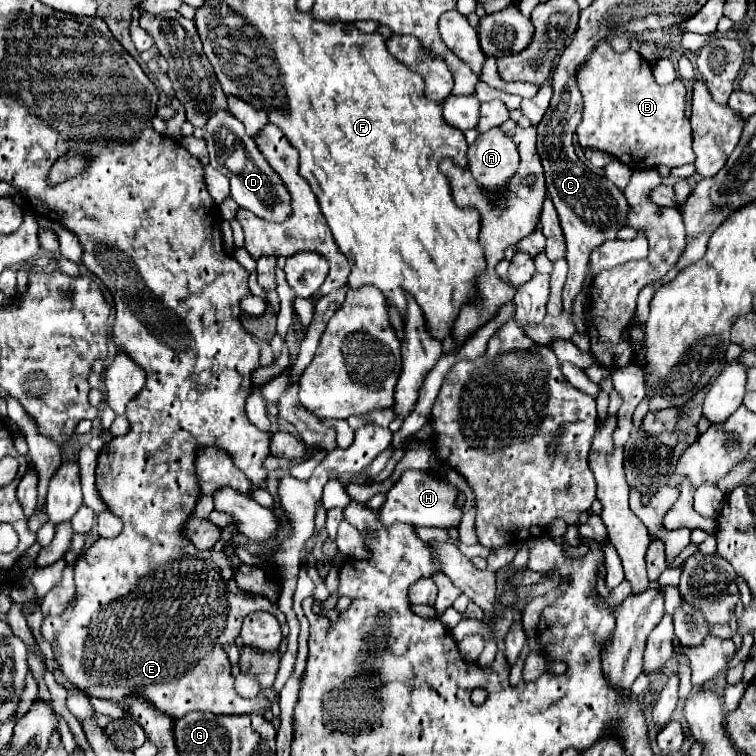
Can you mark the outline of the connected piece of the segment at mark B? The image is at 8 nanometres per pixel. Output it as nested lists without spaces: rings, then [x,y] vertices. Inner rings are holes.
[[[601,42],[581,64],[577,82],[583,94],[583,116],[577,126],[583,148],[603,150],[633,170],[659,164],[675,168],[695,162],[691,124],[685,118],[687,90],[681,78],[669,86],[659,86],[641,54],[635,50],[617,54],[609,42]]]

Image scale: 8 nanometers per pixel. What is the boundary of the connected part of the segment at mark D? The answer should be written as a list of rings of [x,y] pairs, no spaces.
[[[217,110],[209,118],[205,126],[205,140],[211,160],[209,164],[229,178],[231,196],[241,208],[251,210],[255,216],[267,222],[283,222],[287,220],[287,216],[291,216],[291,194],[287,192],[283,180],[277,172],[271,170],[255,142],[245,134],[243,124],[231,112]]]

